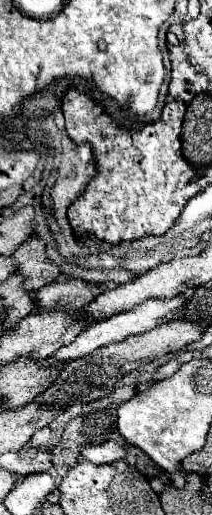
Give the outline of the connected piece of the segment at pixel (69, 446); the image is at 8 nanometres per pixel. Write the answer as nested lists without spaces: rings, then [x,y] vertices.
[[[118,387],[110,395],[84,405],[82,415],[72,419],[62,431],[62,441],[52,451],[52,465],[72,467],[78,461],[82,445],[100,445],[116,431],[116,409],[126,401],[126,389]]]

